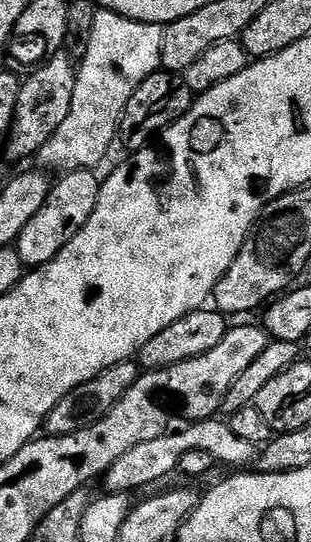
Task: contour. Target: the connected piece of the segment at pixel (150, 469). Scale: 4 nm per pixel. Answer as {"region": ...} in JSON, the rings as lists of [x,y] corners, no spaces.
{"region":[[[226,419],[197,420],[179,427],[168,430],[161,438],[140,442],[139,445],[133,446],[133,450],[129,450],[129,454],[121,454],[121,458],[117,458],[117,462],[113,462],[113,466],[109,466],[107,472],[101,477],[104,489],[108,493],[136,494],[135,492],[141,491],[142,488],[165,479],[170,472],[174,473],[178,469],[181,457],[189,454],[189,450],[205,450],[207,454],[213,454],[213,458],[220,465],[243,464],[239,466],[247,466],[257,455],[257,445],[235,434]]]}

